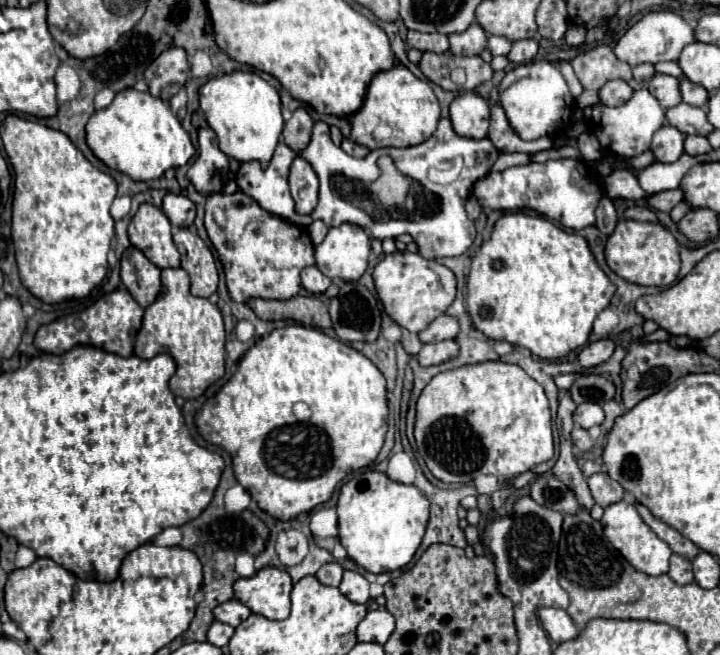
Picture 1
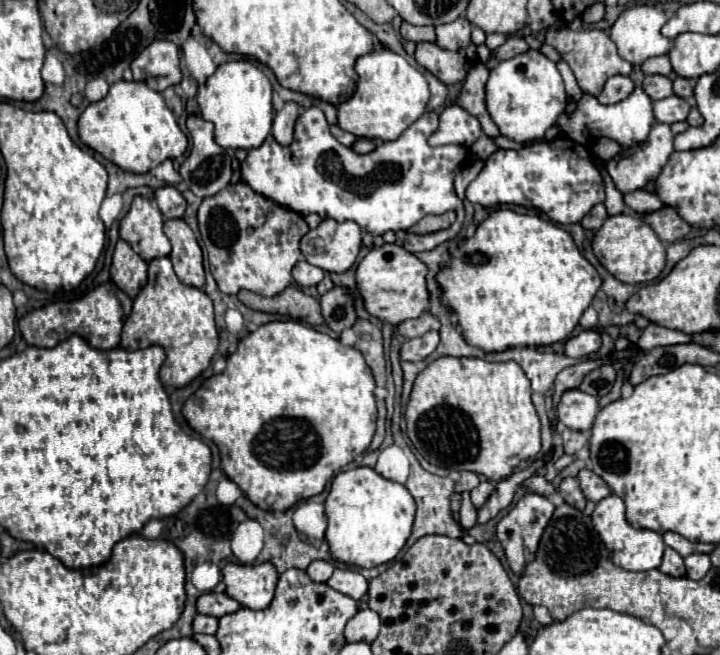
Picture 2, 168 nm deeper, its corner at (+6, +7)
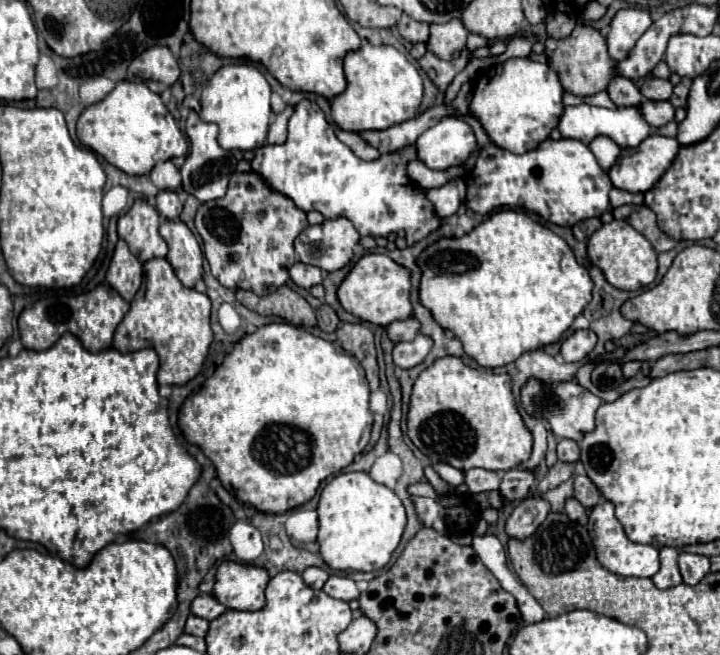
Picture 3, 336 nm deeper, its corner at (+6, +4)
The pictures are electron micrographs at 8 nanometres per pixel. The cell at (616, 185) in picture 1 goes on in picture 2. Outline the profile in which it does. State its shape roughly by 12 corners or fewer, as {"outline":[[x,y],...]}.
{"outline":[[656,122],[634,152],[606,168],[620,192],[658,178],[674,134]]}

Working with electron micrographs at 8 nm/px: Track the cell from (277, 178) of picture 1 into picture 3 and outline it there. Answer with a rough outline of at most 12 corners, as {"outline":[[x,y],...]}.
{"outline":[[302,99],[252,169],[360,235],[438,229],[416,149],[362,161]]}

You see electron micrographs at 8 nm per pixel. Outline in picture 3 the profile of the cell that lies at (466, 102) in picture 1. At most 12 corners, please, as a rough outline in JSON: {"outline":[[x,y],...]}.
{"outline":[[454,117],[426,129],[418,159],[434,171],[462,165],[478,141]]}

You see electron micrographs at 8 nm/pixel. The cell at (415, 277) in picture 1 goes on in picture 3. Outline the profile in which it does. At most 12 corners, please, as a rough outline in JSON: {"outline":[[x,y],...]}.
{"outline":[[368,253],[338,287],[372,325],[412,317],[410,273]]}

